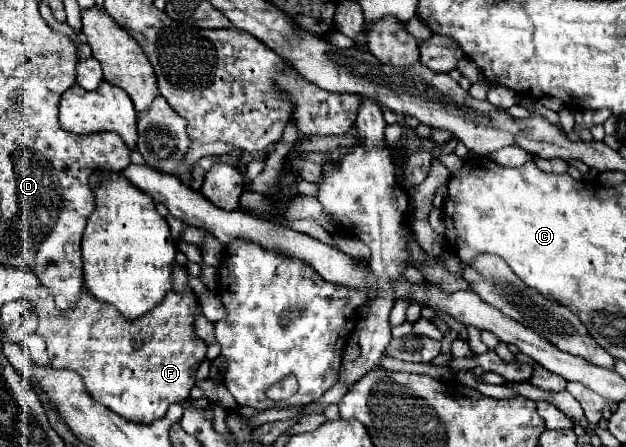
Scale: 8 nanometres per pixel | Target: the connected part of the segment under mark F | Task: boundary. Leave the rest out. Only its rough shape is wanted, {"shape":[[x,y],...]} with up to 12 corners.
{"shape":[[188,267],[126,321],[32,301],[54,369],[134,423],[184,403],[206,343]]}

